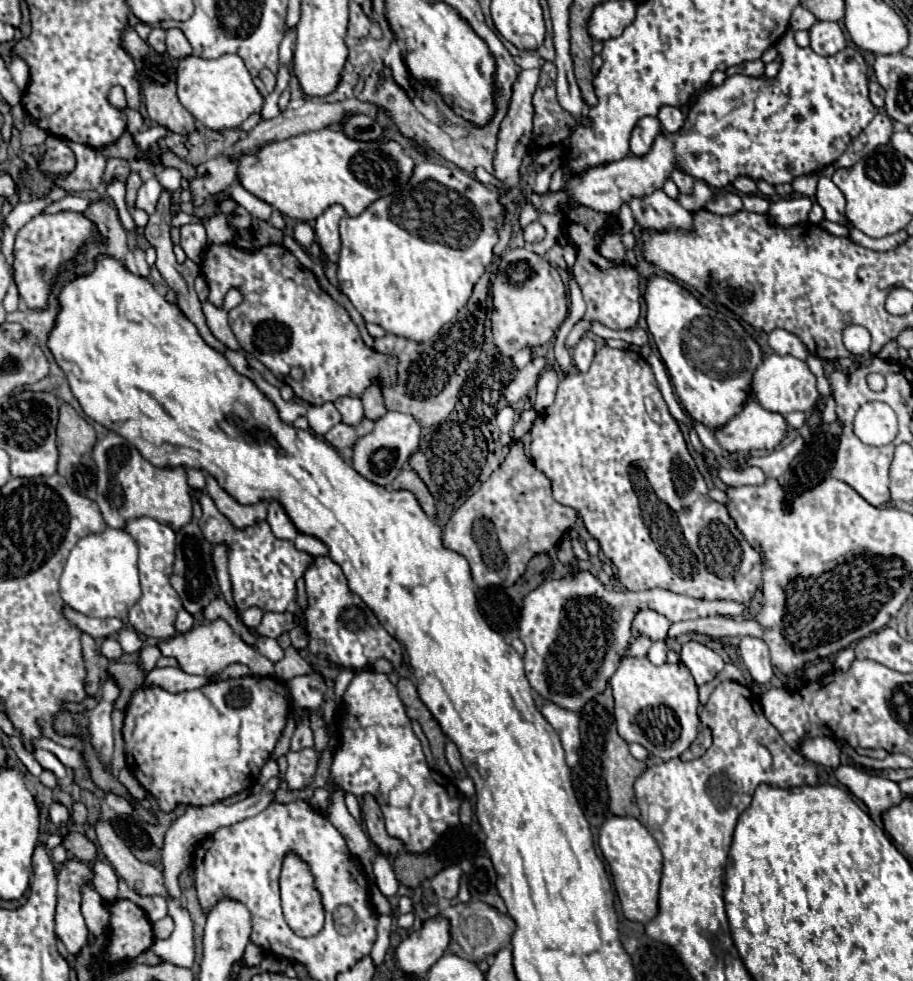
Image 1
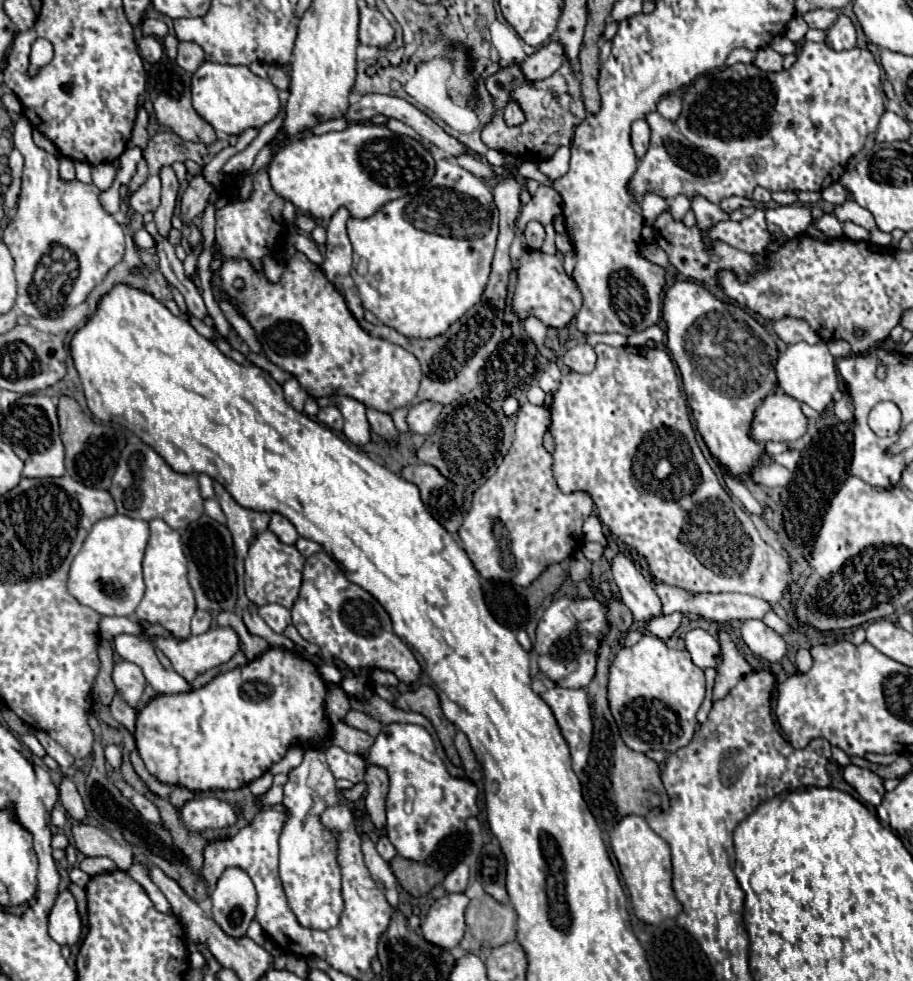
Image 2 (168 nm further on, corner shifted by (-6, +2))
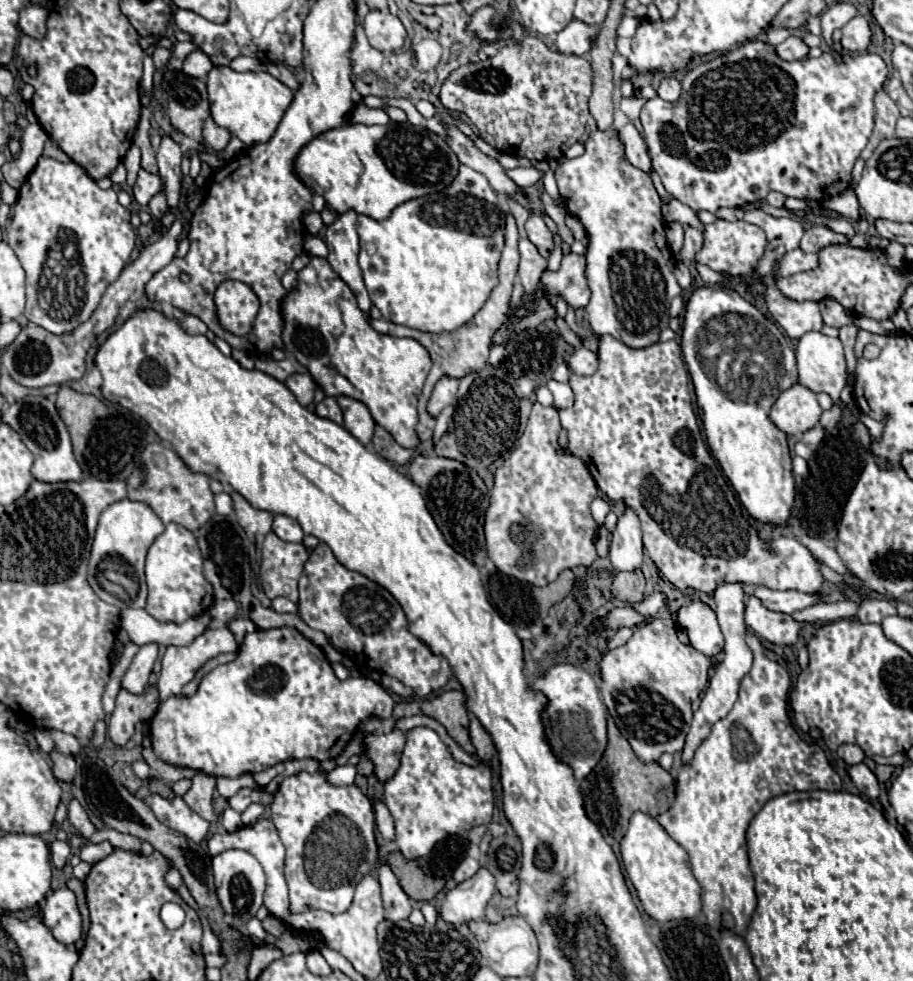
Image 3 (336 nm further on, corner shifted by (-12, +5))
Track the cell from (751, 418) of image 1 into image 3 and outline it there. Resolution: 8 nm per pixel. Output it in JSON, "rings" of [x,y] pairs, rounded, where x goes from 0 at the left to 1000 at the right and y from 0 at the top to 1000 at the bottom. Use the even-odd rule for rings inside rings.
{"rings":[[[870,390],[861,397],[843,419],[843,427],[861,443],[878,443],[881,439],[896,433],[900,415],[896,413],[894,401],[885,394]]]}

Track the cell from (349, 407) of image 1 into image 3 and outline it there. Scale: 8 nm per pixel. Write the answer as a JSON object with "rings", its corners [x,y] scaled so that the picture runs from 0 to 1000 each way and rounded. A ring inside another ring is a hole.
{"rings":[[[370,405],[370,413],[375,415],[375,421],[377,421],[377,435],[396,454],[403,454],[407,450],[410,435],[412,435],[403,415],[390,407],[383,407],[383,405]]]}

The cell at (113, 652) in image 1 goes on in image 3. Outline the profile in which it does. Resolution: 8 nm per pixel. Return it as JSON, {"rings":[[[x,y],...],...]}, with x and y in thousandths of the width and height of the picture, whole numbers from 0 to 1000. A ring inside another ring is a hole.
{"rings":[[[138,619],[131,623],[131,637],[140,643],[142,653],[149,657],[175,655],[175,657],[208,657],[217,647],[221,647],[230,637],[230,627],[221,625],[206,631],[199,637],[173,635],[158,621]]]}

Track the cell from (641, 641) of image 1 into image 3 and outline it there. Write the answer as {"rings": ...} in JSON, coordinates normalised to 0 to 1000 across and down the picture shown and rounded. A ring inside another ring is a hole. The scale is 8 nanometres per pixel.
{"rings":[[[690,639],[677,641],[677,643],[670,647],[670,651],[666,651],[666,662],[673,662],[673,660],[683,657],[683,655],[690,651],[690,647],[692,647],[692,641],[690,641]]]}

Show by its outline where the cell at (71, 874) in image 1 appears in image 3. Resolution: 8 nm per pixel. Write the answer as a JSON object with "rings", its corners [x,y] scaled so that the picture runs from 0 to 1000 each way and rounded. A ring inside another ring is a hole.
{"rings":[[[68,904],[50,914],[50,923],[46,927],[46,941],[55,947],[59,957],[70,963],[83,961],[88,957],[90,937],[83,914],[77,906]]]}

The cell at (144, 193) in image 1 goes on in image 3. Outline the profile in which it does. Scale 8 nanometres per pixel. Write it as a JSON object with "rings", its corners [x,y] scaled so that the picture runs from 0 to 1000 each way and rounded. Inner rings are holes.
{"rings":[[[153,172],[153,174],[151,174],[151,180],[149,180],[149,187],[147,187],[147,191],[145,191],[145,193],[147,193],[147,203],[149,203],[156,211],[160,211],[162,205],[175,195],[175,191],[177,191],[177,182],[175,182],[173,178],[166,178],[166,176]]]}

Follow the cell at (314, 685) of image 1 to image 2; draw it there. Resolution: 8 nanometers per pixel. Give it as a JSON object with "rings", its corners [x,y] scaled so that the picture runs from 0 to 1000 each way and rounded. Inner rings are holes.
{"rings":[[[353,677],[353,679],[348,681],[348,685],[350,685],[353,693],[355,693],[359,699],[361,699],[361,697],[370,697],[370,695],[375,693],[372,683],[365,677]]]}

